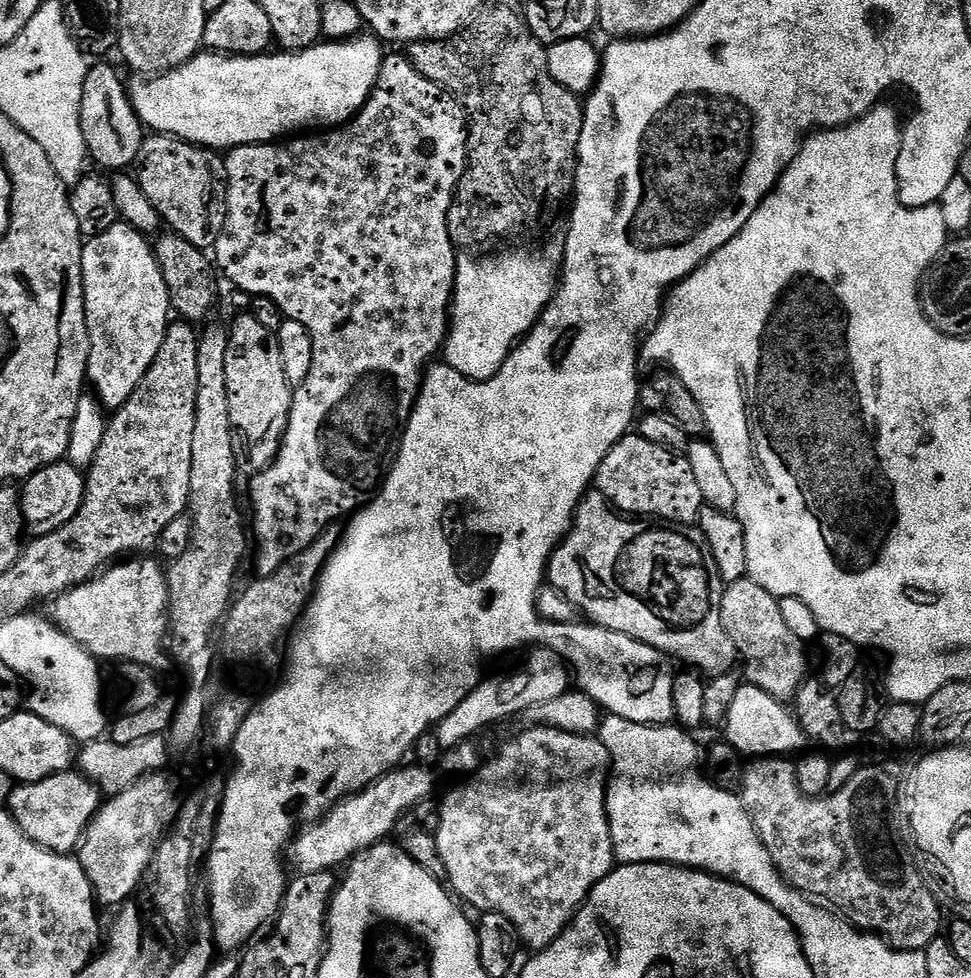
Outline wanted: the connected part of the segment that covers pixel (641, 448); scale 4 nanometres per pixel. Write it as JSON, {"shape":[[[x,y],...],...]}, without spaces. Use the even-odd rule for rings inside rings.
{"shape":[[[629,434],[623,436],[611,450],[606,454],[606,458],[602,462],[602,466],[596,472],[594,481],[595,491],[602,493],[621,513],[627,514],[632,518],[655,518],[660,522],[671,522],[673,524],[692,524],[699,517],[700,509],[705,507],[704,499],[702,498],[702,490],[698,490],[698,481],[694,478],[694,470],[690,470],[690,462],[687,455],[677,454],[666,450],[662,446],[654,446],[654,442],[646,442],[646,438],[642,438],[638,434]]]}

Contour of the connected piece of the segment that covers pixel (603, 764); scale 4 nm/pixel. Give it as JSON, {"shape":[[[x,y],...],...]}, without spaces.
{"shape":[[[528,726],[525,732],[520,732],[513,740],[506,741],[501,746],[500,753],[489,764],[487,761],[475,776],[463,781],[443,797],[442,824],[434,835],[438,842],[438,854],[444,863],[444,872],[446,877],[448,876],[447,883],[450,885],[451,891],[465,905],[473,904],[474,907],[480,908],[481,913],[506,914],[506,918],[510,918],[510,922],[514,922],[521,941],[527,947],[529,944],[532,950],[550,946],[550,942],[554,942],[554,938],[558,938],[567,930],[568,924],[594,890],[594,886],[598,886],[598,882],[602,882],[602,878],[606,878],[612,873],[612,869],[617,867],[616,850],[612,845],[612,830],[608,821],[609,779],[610,757],[599,735],[583,736],[577,732],[567,732],[547,726]]]}

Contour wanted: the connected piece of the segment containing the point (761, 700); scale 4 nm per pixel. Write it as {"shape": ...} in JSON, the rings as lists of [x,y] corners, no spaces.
{"shape":[[[745,683],[744,688],[736,692],[732,705],[728,708],[728,733],[726,739],[734,745],[737,752],[744,758],[759,758],[761,756],[787,757],[788,752],[799,753],[800,747],[806,744],[804,731],[800,728],[795,715],[788,712],[783,703],[766,694],[760,688]]]}

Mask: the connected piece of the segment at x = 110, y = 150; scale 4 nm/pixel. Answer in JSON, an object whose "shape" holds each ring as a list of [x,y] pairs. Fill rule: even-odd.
{"shape":[[[96,62],[89,67],[86,82],[82,86],[82,134],[86,138],[88,155],[93,165],[128,170],[135,165],[136,157],[140,155],[140,148],[146,139],[146,129],[134,110],[126,80],[124,84],[123,78],[104,63],[108,62]]]}

